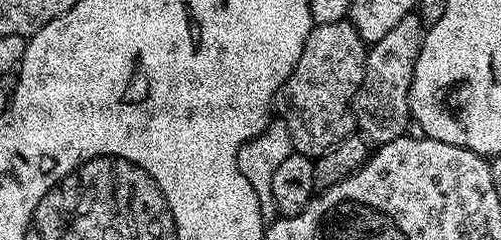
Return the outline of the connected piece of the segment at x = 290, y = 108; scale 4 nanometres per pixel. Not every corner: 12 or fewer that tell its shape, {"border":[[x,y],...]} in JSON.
{"border":[[315,24],[277,116],[311,159],[355,128],[367,42]]}

